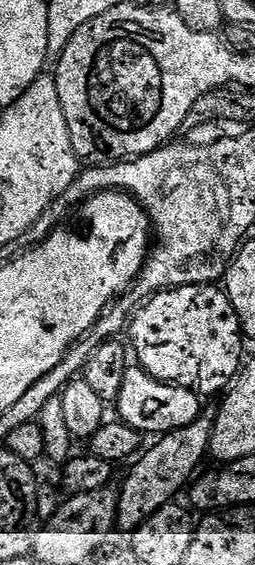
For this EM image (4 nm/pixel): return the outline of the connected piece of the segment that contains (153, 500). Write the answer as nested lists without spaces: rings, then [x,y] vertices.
[[[203,414],[183,429],[160,435],[149,450],[142,451],[138,457],[139,462],[134,464],[129,477],[124,480],[121,494],[117,504],[115,503],[115,524],[120,531],[136,531],[162,511],[167,506],[165,504],[169,503],[180,489],[182,491],[186,487],[194,475],[193,470],[208,451],[212,431],[212,417]]]

